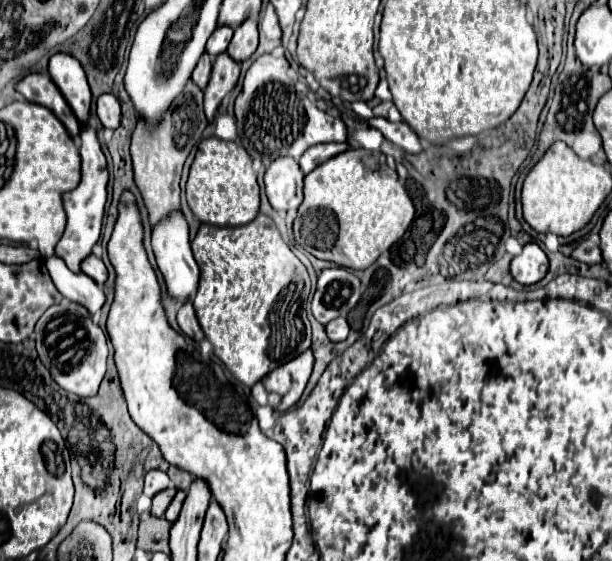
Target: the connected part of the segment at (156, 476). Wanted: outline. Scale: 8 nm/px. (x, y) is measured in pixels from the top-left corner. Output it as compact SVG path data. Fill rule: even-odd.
M150 470L150 472L146 474L144 494L152 498L154 494L158 494L158 492L162 492L162 490L170 488L170 486L172 486L172 484L170 484L170 478L168 478L168 474L166 474L166 472L162 472L162 470Z

